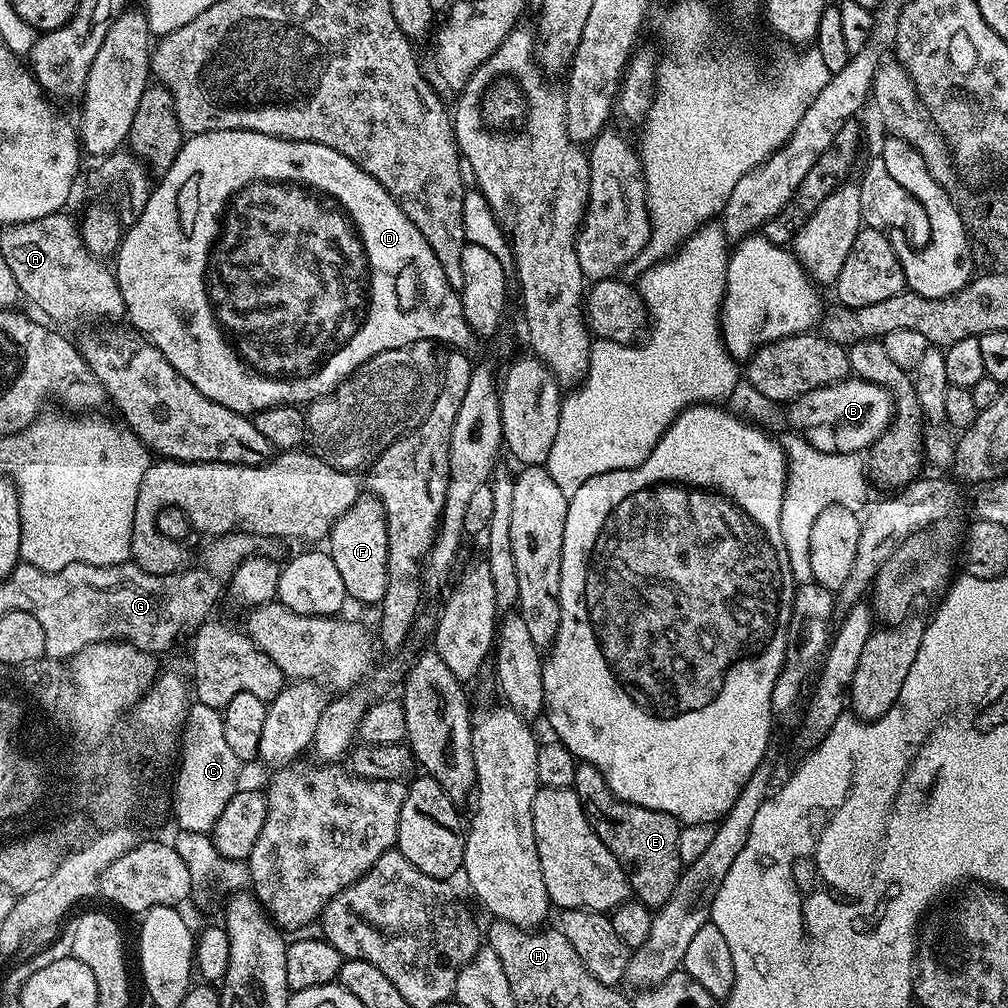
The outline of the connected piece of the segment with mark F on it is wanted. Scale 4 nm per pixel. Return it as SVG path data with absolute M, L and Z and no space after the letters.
M361 494L350 511L334 522L326 537L326 551L334 558L338 574L342 574L342 586L346 586L349 597L360 604L379 605L388 581L388 539L384 511L375 496Z

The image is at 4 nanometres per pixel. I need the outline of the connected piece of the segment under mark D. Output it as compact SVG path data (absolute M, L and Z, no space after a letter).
M250 130L207 132L197 136L188 136L181 143L180 153L174 158L170 170L163 173L159 180L153 187L146 206L135 217L136 221L133 222L132 229L129 232L127 229L123 233L120 248L114 257L114 271L120 293L124 299L124 311L127 319L129 321L132 319L133 326L140 331L137 333L149 344L153 344L166 358L166 362L170 362L170 366L174 366L174 370L178 370L178 374L182 374L182 378L186 378L186 382L198 386L198 390L202 390L202 394L206 398L218 402L218 406L226 406L226 410L255 414L261 412L263 408L276 408L279 404L304 406L320 396L325 396L327 392L333 392L354 369L361 368L367 360L374 358L374 354L382 354L386 350L394 350L395 348L405 348L408 345L408 324L416 324L416 316L404 316L404 340L402 340L400 338L400 308L416 308L416 300L436 300L436 296L440 292L442 272L437 269L434 250L430 250L430 246L426 242L426 238L422 238L418 226L414 226L414 222L410 222L410 218L406 218L406 214L400 209L396 199L377 180L370 178L370 174L366 174L366 170L362 170L354 162L350 162L350 158L338 154L336 150L330 150L328 146L302 142L301 140L283 140L282 138L274 138L270 134L258 134Z

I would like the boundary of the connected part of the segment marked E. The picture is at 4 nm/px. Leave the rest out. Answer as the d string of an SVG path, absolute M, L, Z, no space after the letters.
M583 762L576 765L572 788L584 805L590 826L624 868L635 899L649 910L662 907L670 894L674 894L674 886L678 886L682 871L678 854L678 834L682 827L680 821L665 812L618 799L610 786L606 786L606 778L602 773Z

